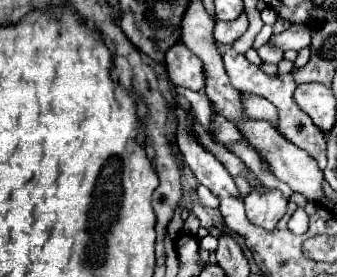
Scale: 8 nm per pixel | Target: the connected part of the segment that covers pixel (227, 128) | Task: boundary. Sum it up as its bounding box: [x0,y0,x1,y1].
[214,115,242,145]

